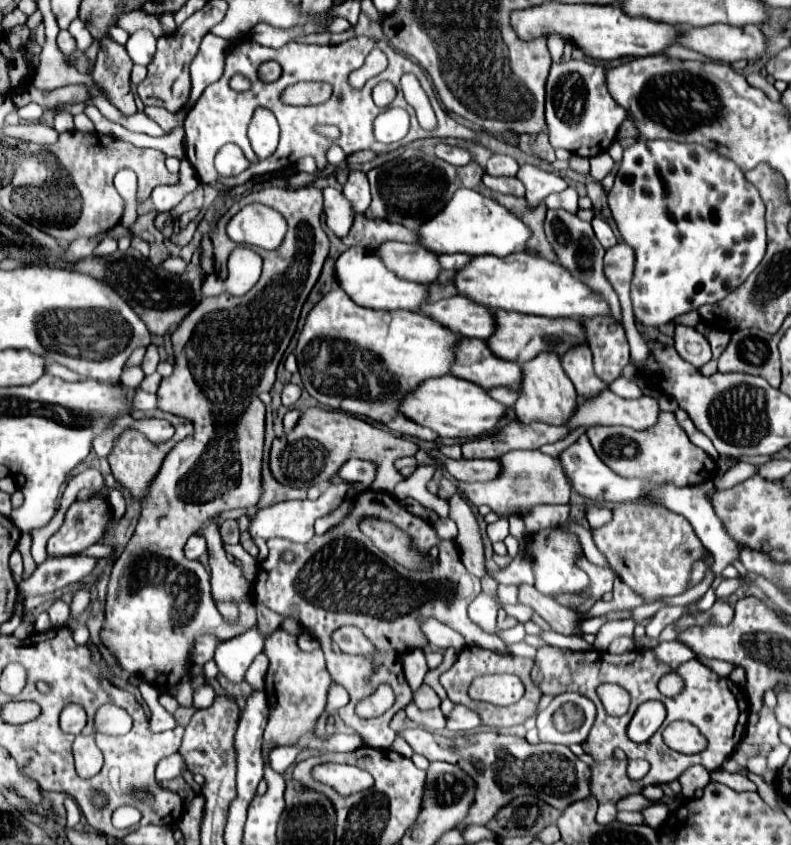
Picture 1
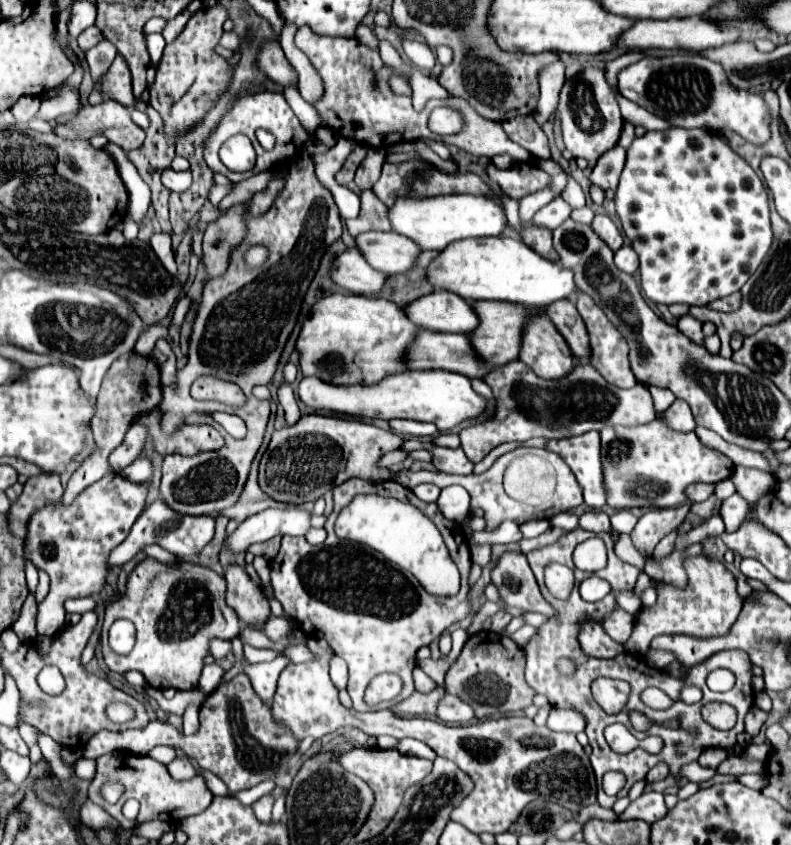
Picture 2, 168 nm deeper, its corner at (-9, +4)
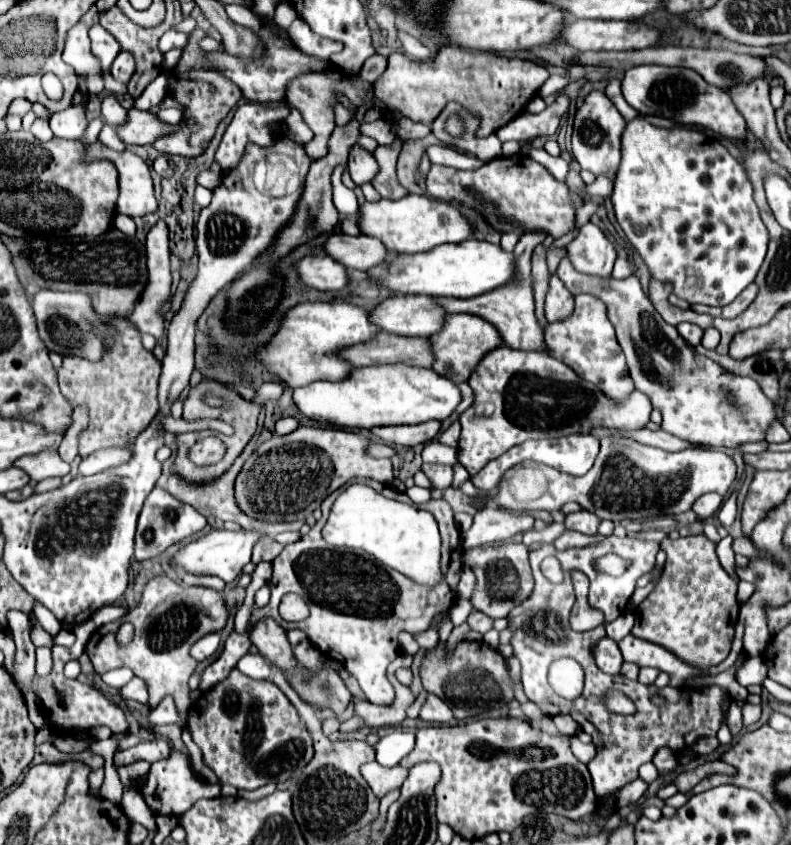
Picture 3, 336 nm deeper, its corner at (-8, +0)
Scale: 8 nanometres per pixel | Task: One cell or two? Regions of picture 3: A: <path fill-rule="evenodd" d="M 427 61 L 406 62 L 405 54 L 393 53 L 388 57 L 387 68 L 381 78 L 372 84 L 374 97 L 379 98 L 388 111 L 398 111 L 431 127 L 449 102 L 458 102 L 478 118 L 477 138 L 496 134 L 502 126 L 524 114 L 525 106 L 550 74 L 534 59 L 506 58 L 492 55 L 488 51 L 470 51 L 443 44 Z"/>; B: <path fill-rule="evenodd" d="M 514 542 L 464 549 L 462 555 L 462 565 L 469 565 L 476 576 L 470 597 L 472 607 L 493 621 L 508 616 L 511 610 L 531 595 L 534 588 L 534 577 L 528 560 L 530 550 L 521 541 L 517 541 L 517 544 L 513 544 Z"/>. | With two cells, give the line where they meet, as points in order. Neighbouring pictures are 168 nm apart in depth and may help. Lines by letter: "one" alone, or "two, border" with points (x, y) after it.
A: one
B: one

